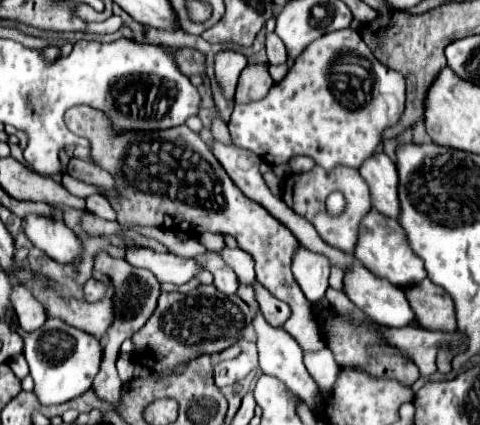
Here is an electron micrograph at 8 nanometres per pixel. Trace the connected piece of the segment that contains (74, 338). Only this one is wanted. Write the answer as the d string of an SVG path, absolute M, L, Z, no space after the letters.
M47 317L43 327L37 331L27 333L17 327L17 333L23 337L23 355L35 381L33 393L43 405L59 405L91 389L103 359L103 345L95 335L67 325L57 317Z

